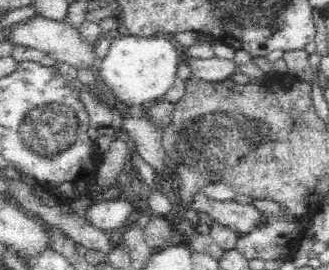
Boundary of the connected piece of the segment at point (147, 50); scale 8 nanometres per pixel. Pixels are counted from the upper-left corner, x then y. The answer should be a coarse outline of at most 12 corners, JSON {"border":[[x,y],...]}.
{"border":[[123,34],[97,80],[114,100],[143,104],[173,86],[176,42]]}

